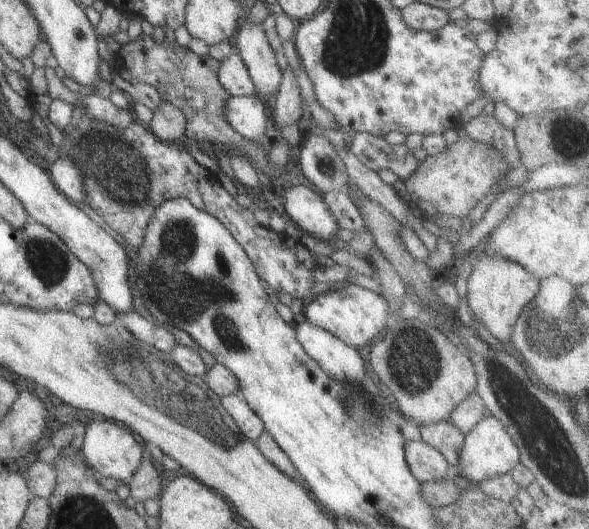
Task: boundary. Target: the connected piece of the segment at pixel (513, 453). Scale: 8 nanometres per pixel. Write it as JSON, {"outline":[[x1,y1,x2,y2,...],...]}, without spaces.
{"outline":[[486,413,470,431,464,434,458,457,458,471,460,471,458,476,478,484,484,479,510,473,518,463,518,449,504,430,504,425,500,423,500,419]]}

